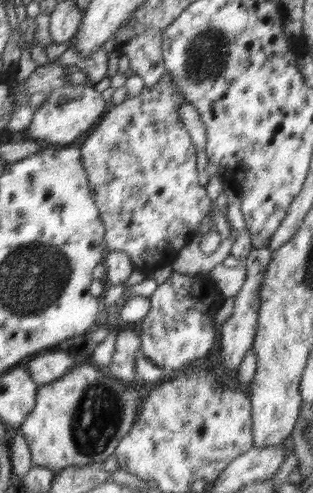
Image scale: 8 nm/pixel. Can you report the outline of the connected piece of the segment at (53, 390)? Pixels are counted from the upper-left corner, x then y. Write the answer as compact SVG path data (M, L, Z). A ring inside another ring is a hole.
M85 362L76 363L55 381L38 386L36 404L19 427L29 445L31 461L35 466L48 467L54 473L69 466L86 466L105 461L113 455L118 443L135 423L141 408L140 401L143 402L142 396L145 397L145 387L141 384L127 385L108 375L105 369Z

